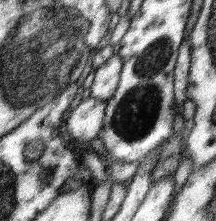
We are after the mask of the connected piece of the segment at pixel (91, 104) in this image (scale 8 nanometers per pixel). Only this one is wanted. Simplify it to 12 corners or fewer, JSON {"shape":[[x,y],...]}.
{"shape":[[83,99],[66,118],[77,144],[101,132],[105,100]]}

